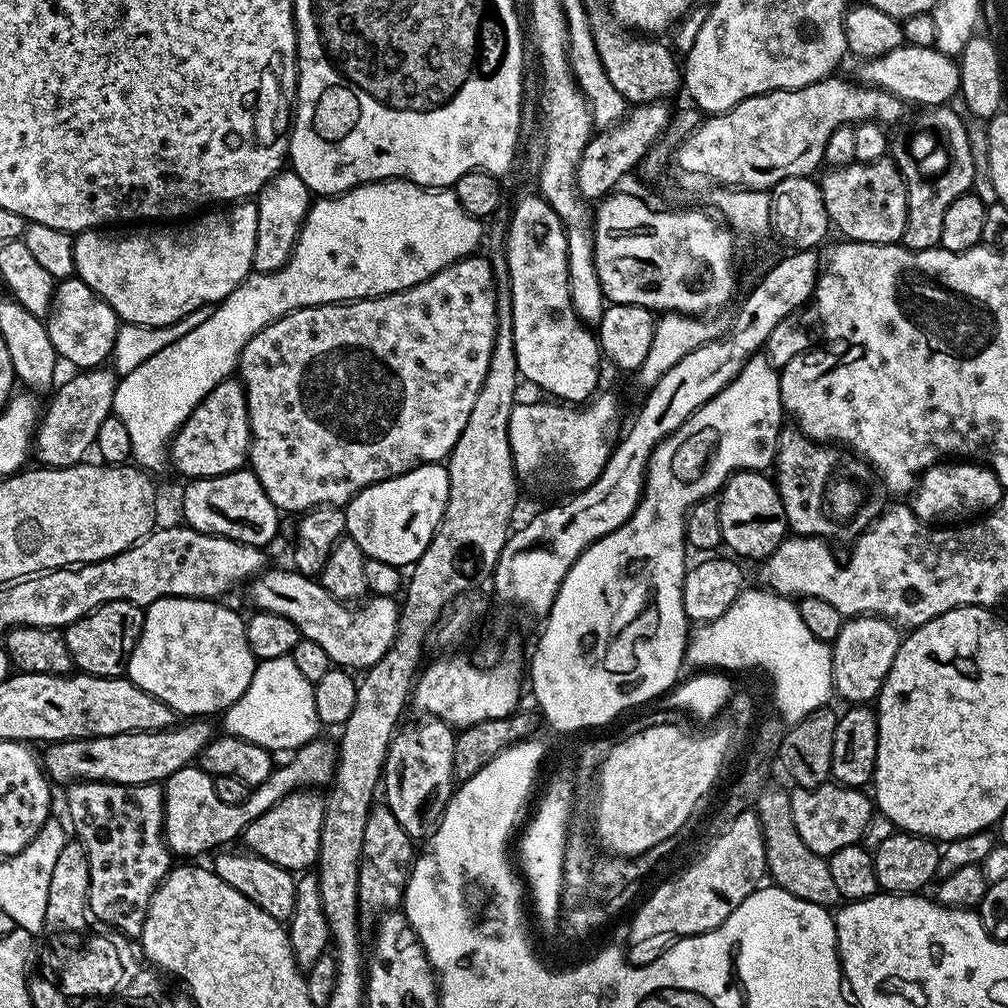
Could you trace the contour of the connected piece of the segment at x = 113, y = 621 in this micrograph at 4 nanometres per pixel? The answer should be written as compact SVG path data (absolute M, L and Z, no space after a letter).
M129 600L106 602L63 629L64 641L72 655L72 663L89 676L120 678L127 673L130 654L142 634L145 609Z

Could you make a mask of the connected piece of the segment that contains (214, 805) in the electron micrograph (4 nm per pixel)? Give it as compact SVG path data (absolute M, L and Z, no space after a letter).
M317 738L295 749L287 760L288 764L281 768L280 765L273 767L270 778L251 789L246 802L241 804L222 802L222 798L218 798L218 790L214 790L213 777L206 775L199 766L178 769L173 776L168 777L163 789L164 835L169 849L177 857L200 856L211 848L223 849L235 836L236 839L243 837L250 822L262 818L262 814L266 814L266 810L273 808L279 800L285 800L293 792L320 790L316 788L323 784L331 785L336 774L338 748L333 741L331 744L328 740Z

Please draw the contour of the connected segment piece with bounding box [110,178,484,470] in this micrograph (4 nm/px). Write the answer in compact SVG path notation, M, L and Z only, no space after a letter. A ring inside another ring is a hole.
M399 178L395 180L378 180L371 184L361 184L359 188L352 188L348 192L340 193L338 196L326 196L317 199L312 207L308 209L308 216L305 218L303 226L300 227L300 236L296 240L296 248L292 251L292 256L286 261L284 267L273 272L253 271L236 287L232 295L220 301L219 304L215 305L207 313L209 316L201 324L196 324L192 328L193 321L191 319L179 320L176 324L167 324L161 328L147 328L144 324L121 323L120 332L116 335L116 345L110 360L114 365L115 371L123 379L117 383L114 390L112 411L118 418L122 418L122 422L126 425L126 430L130 433L130 446L132 447L133 457L137 461L140 459L141 462L139 461L139 463L148 470L160 468L163 464L166 464L166 449L171 445L176 431L186 422L189 414L203 402L206 394L210 394L210 390L214 390L214 386L218 386L223 380L229 379L237 371L240 355L246 346L246 342L250 342L250 338L254 338L254 334L258 334L258 330L270 326L273 320L282 318L287 312L293 312L295 308L313 308L319 304L343 304L346 300L365 300L368 296L385 296L391 292L401 292L410 286L421 284L423 280L428 280L434 273L441 272L441 270L446 266L450 266L456 260L462 260L473 255L479 249L476 247L479 246L480 239L484 236L484 228L480 224L483 223L477 217L466 214L466 210L462 210L462 202L458 202L455 191L449 190L447 187L414 184L411 180ZM247 300L264 300L264 310L259 311Z

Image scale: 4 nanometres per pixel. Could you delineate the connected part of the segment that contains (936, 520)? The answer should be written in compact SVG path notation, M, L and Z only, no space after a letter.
M941 462L931 464L920 473L910 496L910 507L912 513L927 524L959 526L997 508L1005 494L1005 485L993 474L991 467L980 462Z

